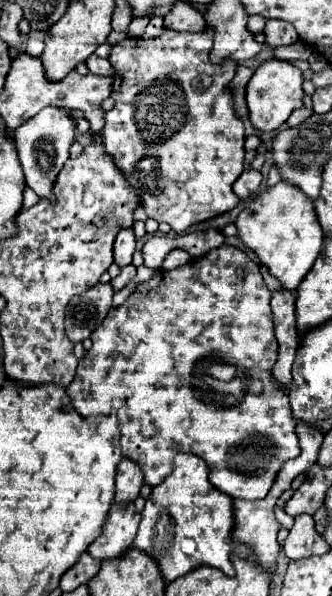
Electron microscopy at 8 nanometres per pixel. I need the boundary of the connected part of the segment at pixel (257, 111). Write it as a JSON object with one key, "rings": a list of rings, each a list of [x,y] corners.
{"rings":[[[269,58],[265,60],[253,74],[253,78],[247,84],[247,108],[249,108],[249,118],[251,124],[259,130],[271,132],[275,128],[279,128],[293,110],[303,106],[303,72],[299,68],[295,68],[291,62],[287,60],[279,60],[279,58]]]}

